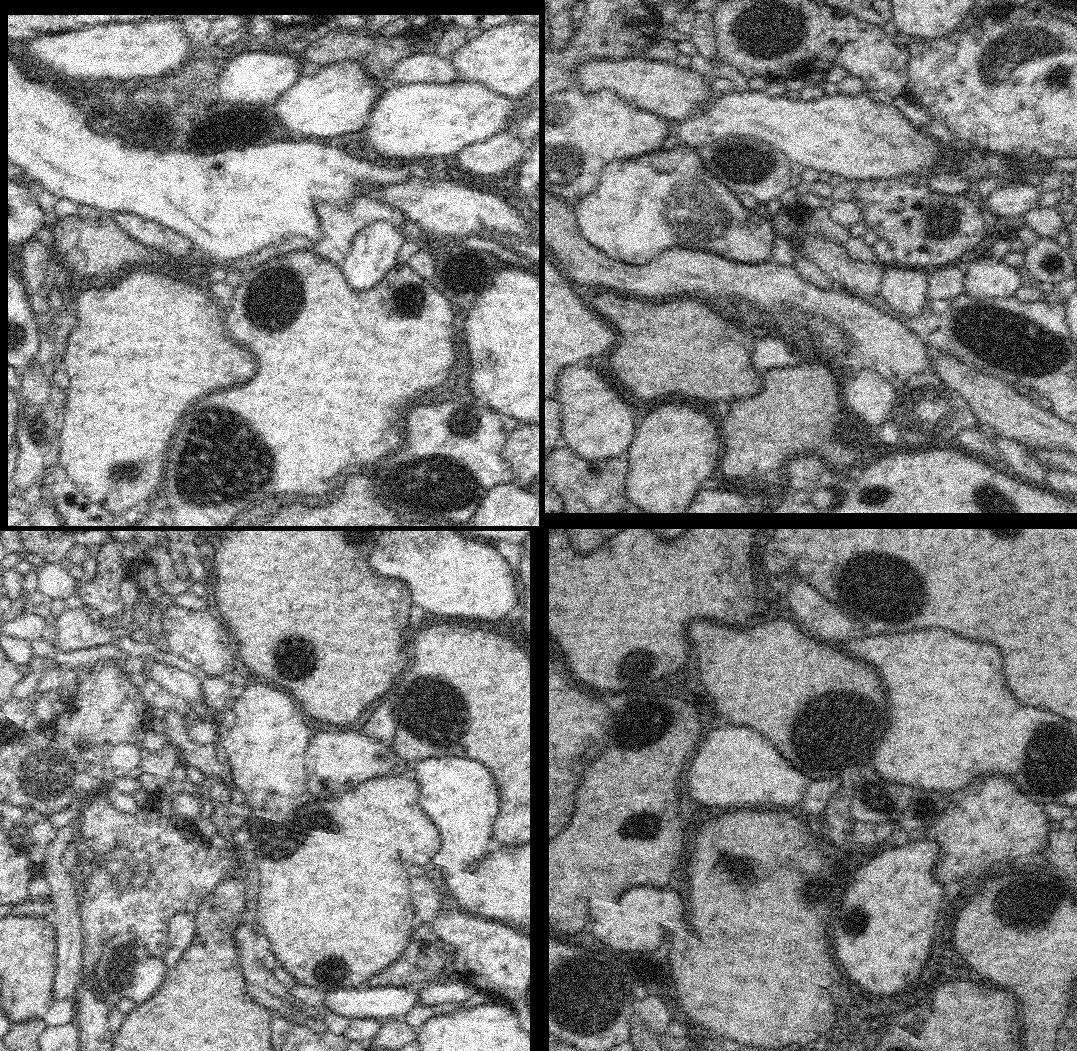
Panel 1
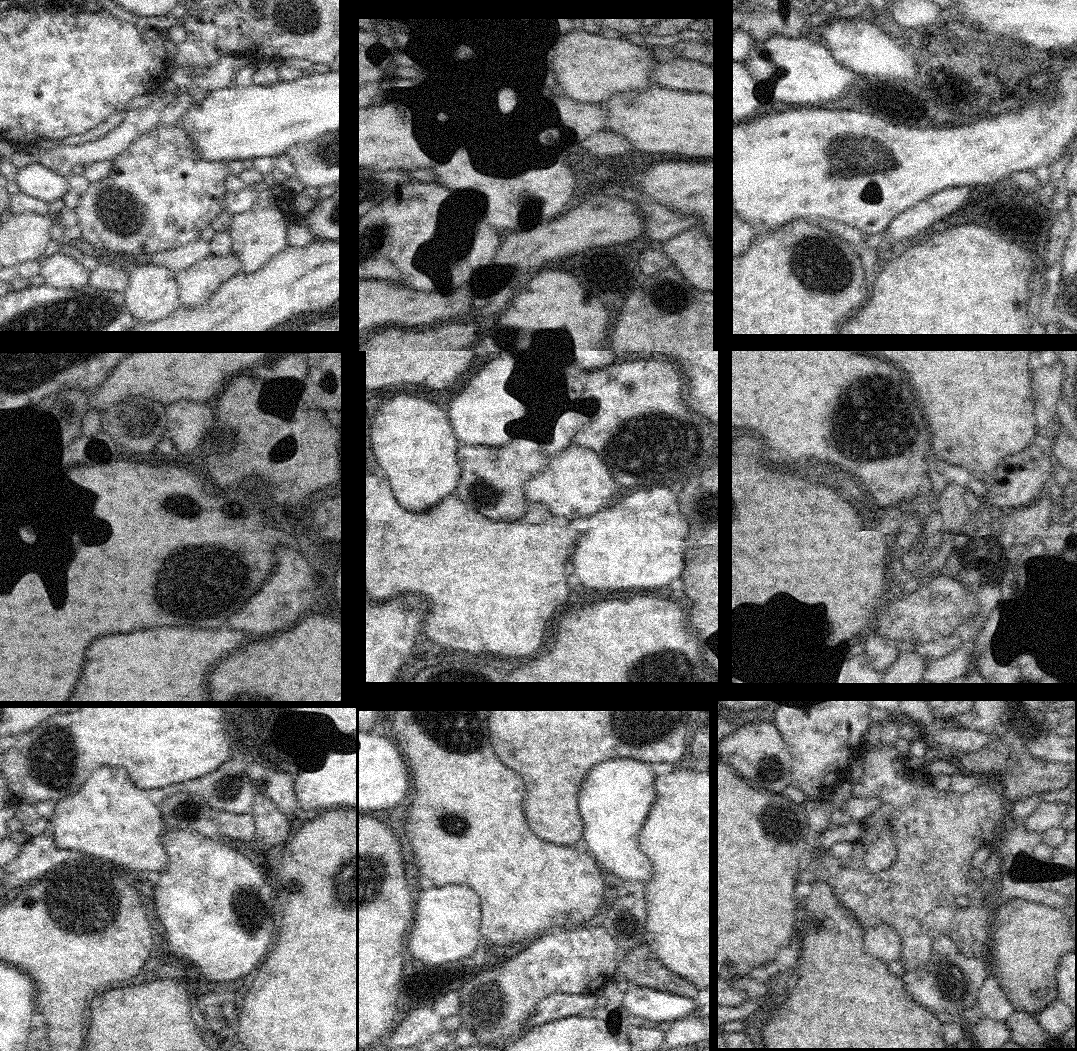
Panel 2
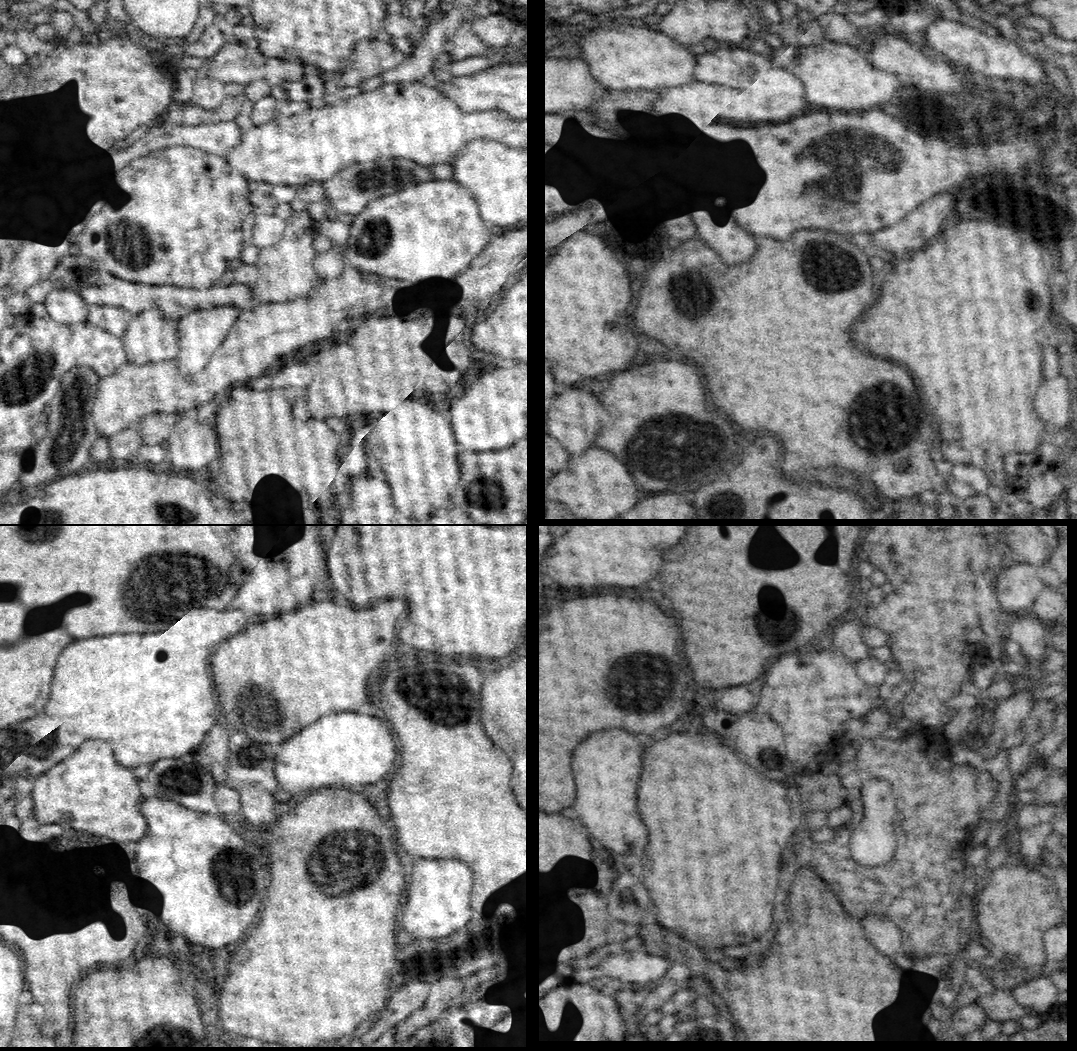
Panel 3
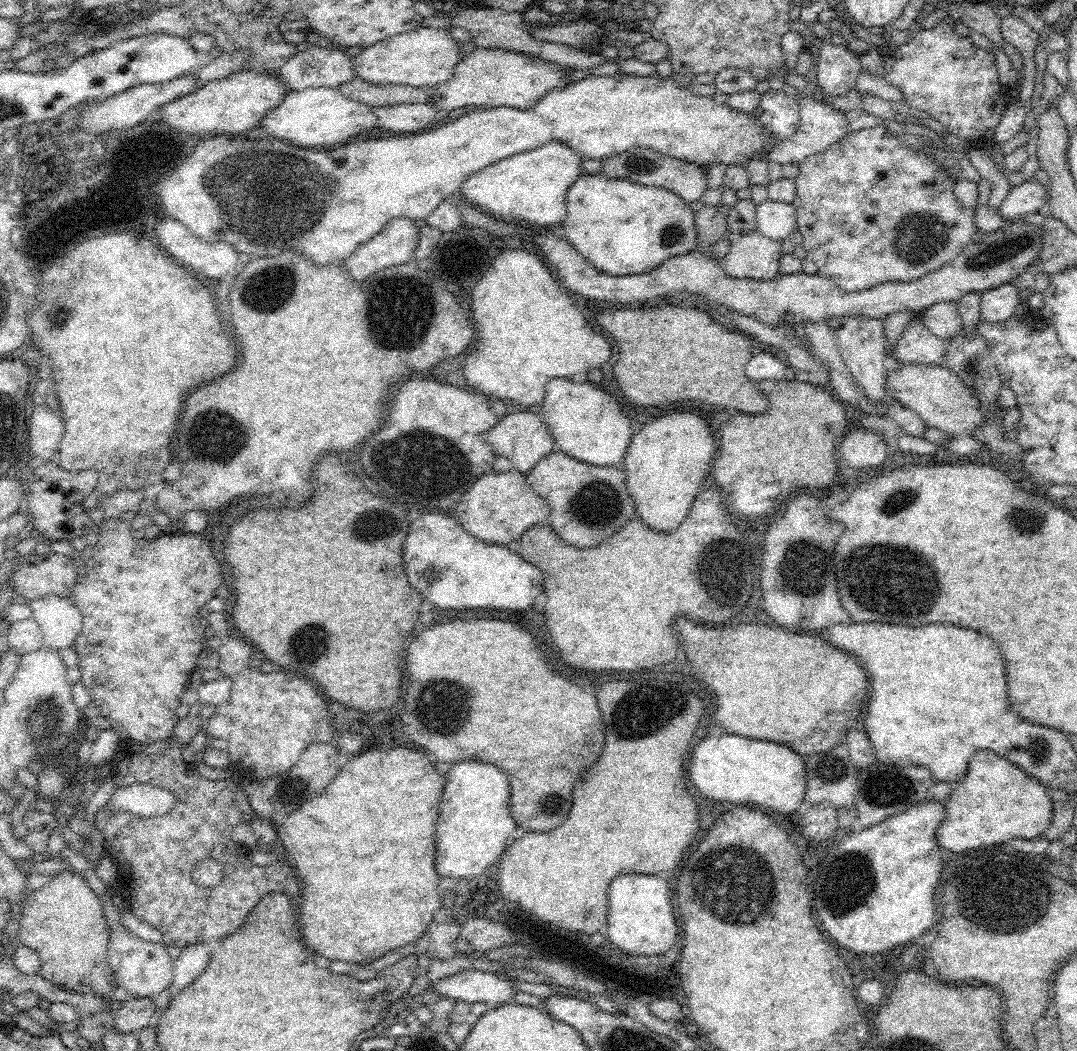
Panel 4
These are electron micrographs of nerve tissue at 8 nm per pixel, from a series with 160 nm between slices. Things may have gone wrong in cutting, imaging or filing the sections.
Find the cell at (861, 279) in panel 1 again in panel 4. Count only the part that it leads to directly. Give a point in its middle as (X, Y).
(860, 340)

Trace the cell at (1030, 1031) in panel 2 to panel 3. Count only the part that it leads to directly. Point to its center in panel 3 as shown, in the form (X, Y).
(1000, 1006)

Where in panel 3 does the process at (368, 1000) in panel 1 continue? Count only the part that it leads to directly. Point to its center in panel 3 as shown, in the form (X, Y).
(640, 967)

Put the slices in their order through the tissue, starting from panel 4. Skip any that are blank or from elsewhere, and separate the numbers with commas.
4, 3, 2, 1

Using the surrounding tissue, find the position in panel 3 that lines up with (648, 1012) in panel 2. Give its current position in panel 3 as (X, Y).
(647, 980)

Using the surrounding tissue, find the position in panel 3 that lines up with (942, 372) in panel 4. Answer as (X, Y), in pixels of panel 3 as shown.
(111, 381)

